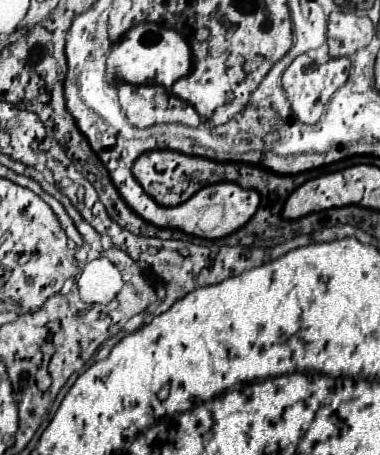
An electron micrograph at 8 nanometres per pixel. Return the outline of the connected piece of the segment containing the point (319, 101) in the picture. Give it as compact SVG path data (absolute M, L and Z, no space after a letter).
M306 54L298 56L284 72L282 76L282 88L288 96L288 102L292 106L292 112L296 118L304 124L316 124L318 118L324 112L324 106L328 104L330 96L348 80L348 68L350 60L348 58L332 58L326 64L314 64Z

